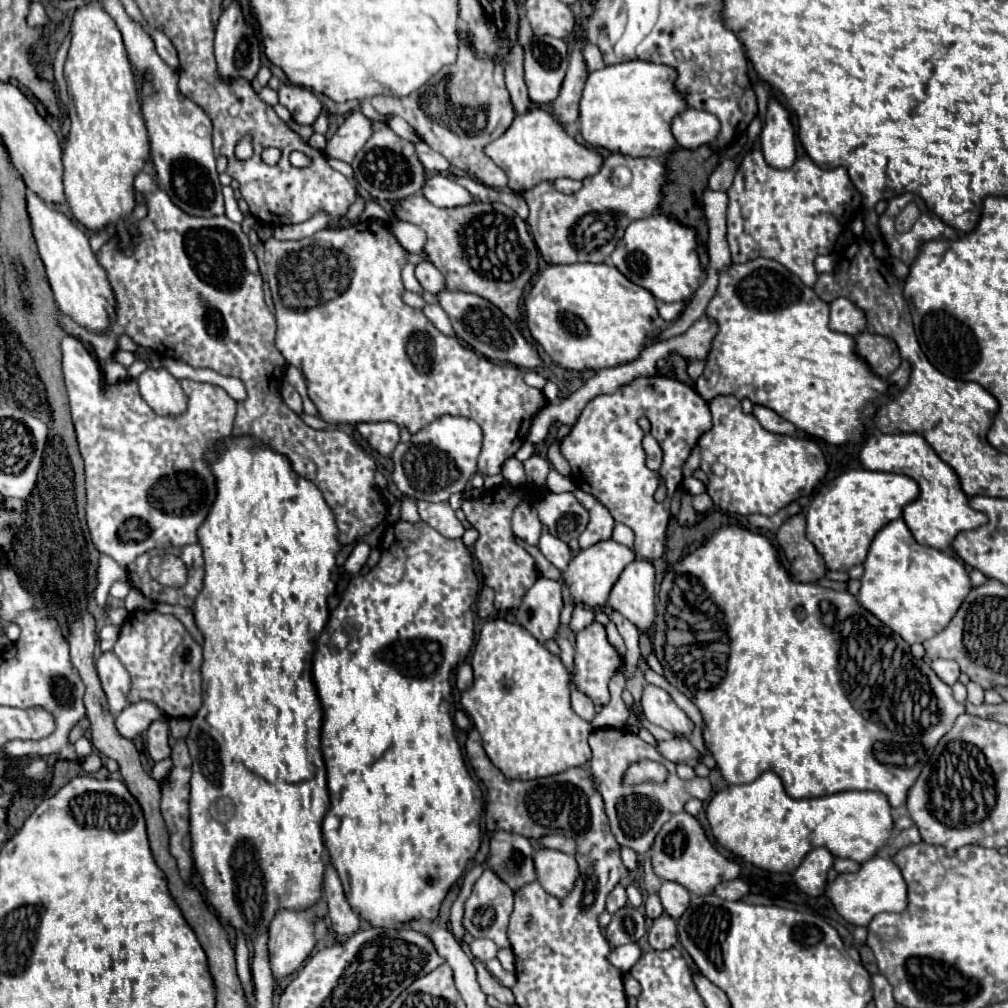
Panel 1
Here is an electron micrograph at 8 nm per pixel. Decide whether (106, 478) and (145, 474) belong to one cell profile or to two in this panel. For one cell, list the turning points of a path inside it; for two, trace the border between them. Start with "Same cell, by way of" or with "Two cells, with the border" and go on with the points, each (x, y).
Same cell, by way of (121, 473)

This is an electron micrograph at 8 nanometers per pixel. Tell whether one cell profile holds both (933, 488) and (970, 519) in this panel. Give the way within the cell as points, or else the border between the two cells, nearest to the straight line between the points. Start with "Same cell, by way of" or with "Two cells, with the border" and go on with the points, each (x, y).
Same cell, by way of (952, 513), (961, 515)

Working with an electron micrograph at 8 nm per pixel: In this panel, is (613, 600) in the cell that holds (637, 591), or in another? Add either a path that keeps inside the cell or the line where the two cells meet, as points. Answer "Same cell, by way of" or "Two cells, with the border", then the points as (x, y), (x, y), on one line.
Same cell, by way of (622, 597)

